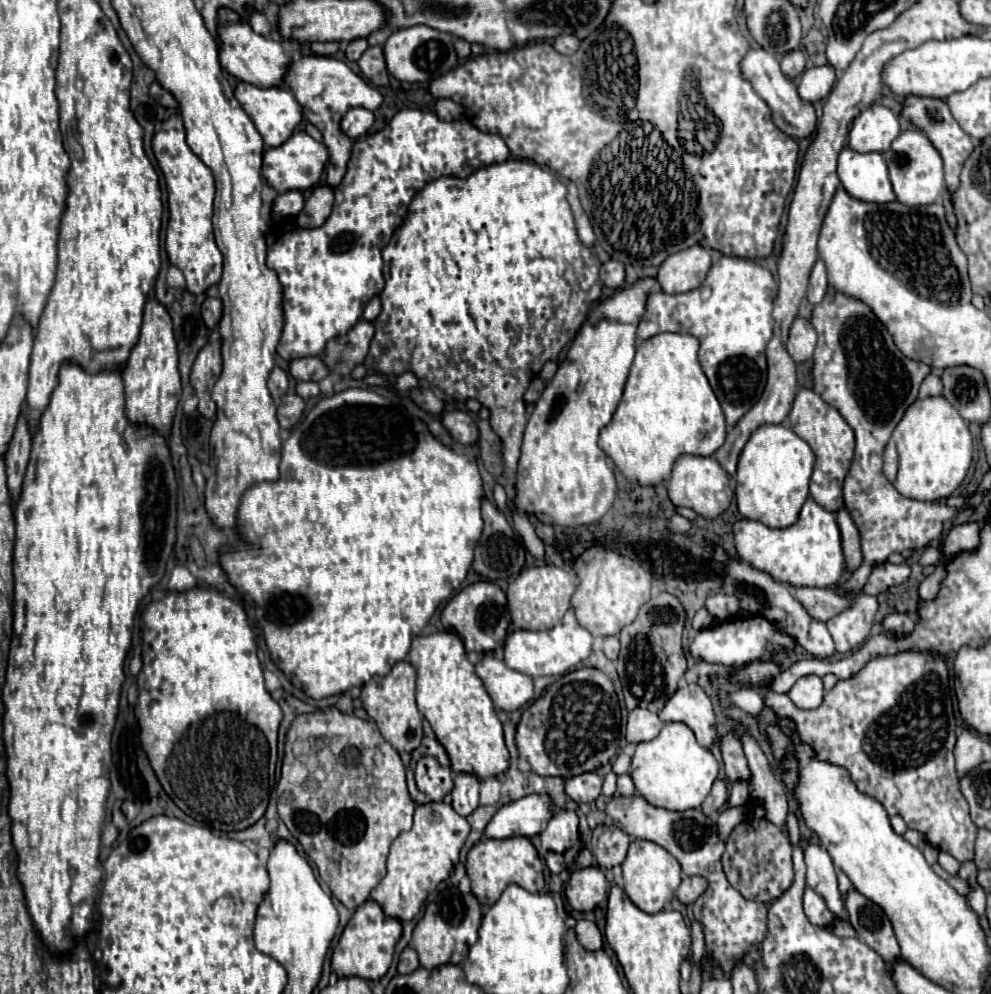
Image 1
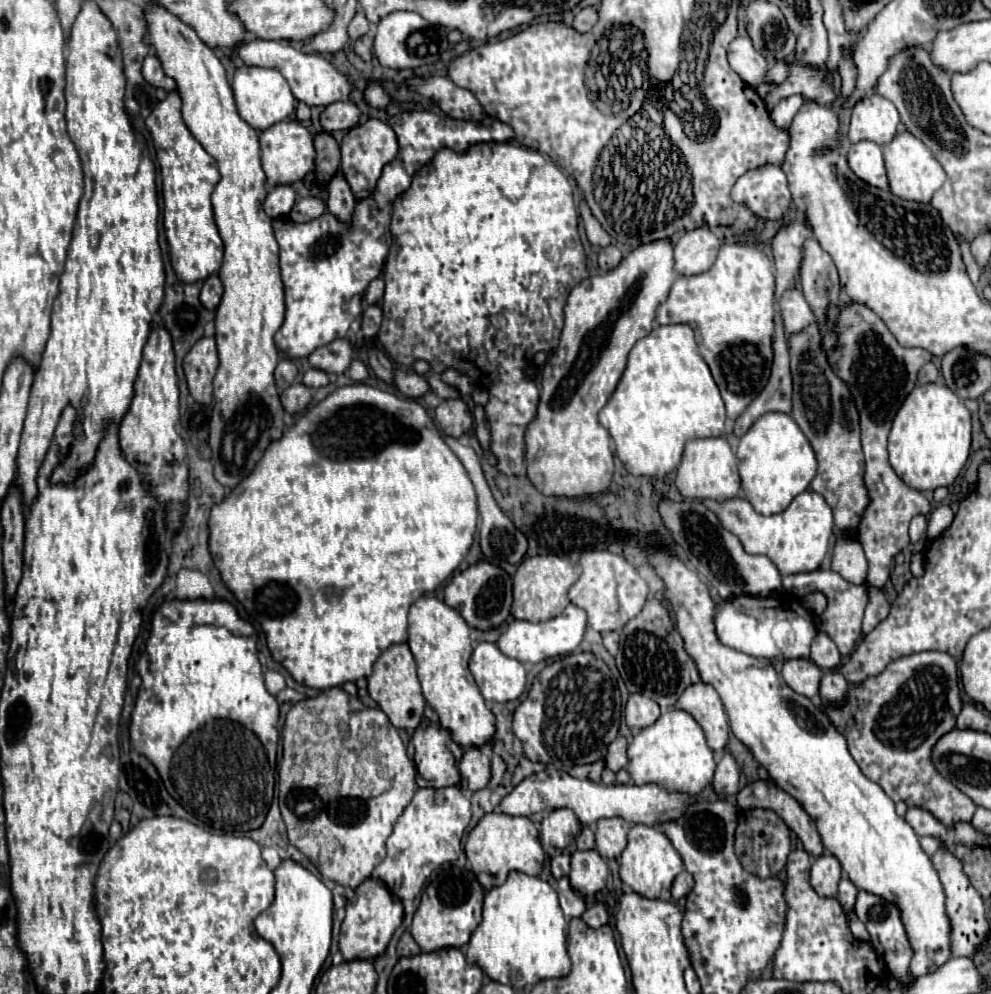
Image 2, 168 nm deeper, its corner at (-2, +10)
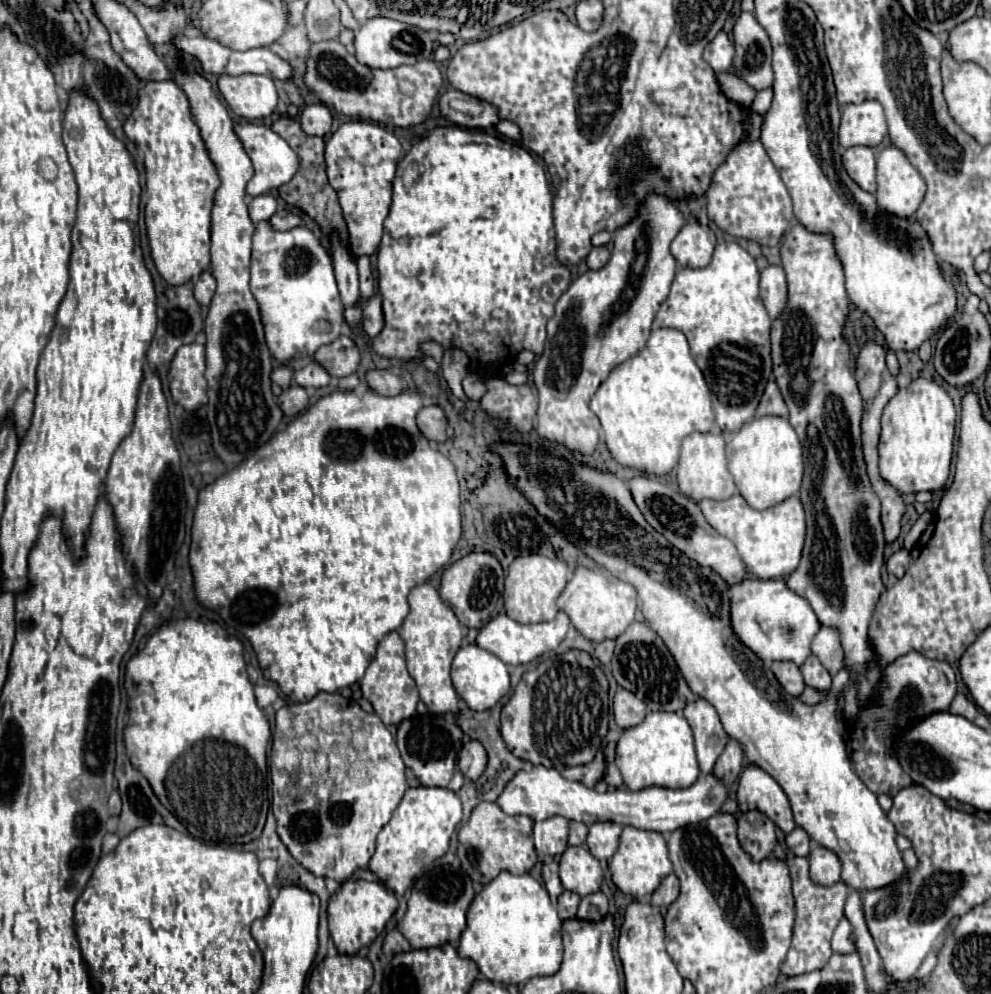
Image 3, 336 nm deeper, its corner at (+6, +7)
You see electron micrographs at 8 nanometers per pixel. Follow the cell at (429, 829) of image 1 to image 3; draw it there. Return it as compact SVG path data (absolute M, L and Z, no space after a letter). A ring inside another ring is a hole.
M427 786L407 788L401 804L377 836L377 850L371 856L369 870L375 872L389 890L393 890L397 896L403 896L423 866L431 864L447 852L449 838L461 822L461 816L461 800L455 792Z

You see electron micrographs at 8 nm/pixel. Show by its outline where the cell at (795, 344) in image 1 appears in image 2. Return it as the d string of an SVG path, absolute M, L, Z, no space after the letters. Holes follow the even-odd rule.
M799 289L785 291L781 301L779 301L779 307L781 307L787 337L793 337L801 329L805 329L807 325L815 323L815 313Z

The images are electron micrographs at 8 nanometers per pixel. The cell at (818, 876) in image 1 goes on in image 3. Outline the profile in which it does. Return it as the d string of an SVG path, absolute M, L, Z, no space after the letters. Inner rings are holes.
M749 764L749 766L743 770L743 774L741 774L741 778L739 778L737 800L739 800L743 812L745 812L745 810L757 808L759 812L767 814L767 816L769 816L785 834L789 834L789 832L795 828L793 812L791 812L791 806L789 806L789 800L787 800L785 792L781 790L781 786L779 786L765 770L761 770L761 768L755 766L755 764Z

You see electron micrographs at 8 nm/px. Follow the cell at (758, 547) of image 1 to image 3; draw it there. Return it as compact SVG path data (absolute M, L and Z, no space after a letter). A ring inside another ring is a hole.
M733 494L729 500L721 500L721 502L701 500L699 508L705 520L719 534L733 540L741 560L745 560L747 570L757 578L761 580L771 580L781 576L785 578L797 568L805 542L805 512L799 496L791 496L767 510L749 508L749 504L741 494Z

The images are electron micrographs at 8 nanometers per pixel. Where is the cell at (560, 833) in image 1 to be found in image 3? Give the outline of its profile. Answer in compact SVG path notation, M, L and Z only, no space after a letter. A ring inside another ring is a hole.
M553 816L549 820L535 822L533 826L535 850L547 856L563 854L567 848L567 834L569 834L569 820L565 820L563 816Z

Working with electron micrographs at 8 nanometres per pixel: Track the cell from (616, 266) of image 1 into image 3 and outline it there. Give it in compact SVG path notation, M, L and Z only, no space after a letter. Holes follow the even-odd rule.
M599 246L599 248L593 248L591 252L589 252L589 256L587 256L587 266L591 268L591 270L599 270L599 268L603 268L605 264L607 264L607 260L609 260L609 250L605 248L605 246Z

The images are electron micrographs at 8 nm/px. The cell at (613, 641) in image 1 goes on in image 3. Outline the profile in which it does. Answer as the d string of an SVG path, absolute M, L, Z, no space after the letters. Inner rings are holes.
M605 640L605 642L595 644L595 658L601 664L609 664L611 662L611 656L613 656L613 648L615 648L615 642L613 640Z

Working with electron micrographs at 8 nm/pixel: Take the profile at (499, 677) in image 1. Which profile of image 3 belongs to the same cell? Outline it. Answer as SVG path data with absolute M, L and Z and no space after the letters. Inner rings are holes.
M477 644L459 648L451 664L451 680L457 696L475 712L493 708L509 692L509 686L511 686L507 666L495 654L479 648Z

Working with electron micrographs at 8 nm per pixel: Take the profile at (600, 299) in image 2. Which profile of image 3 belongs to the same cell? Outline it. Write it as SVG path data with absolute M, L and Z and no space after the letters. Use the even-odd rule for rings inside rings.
M663 194L645 196L637 216L615 230L609 262L601 270L581 274L561 294L553 318L547 322L545 350L533 368L539 392L537 432L541 436L581 454L595 450L599 420L589 410L589 400L615 366L645 348L655 312L667 298L675 276L677 260L669 252L669 244L683 224L685 218L675 200Z

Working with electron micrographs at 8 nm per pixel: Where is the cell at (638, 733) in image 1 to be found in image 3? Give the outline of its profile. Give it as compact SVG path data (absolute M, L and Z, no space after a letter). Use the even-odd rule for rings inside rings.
M619 688L613 698L613 714L619 728L631 728L643 722L647 708L641 700L637 700L637 696L633 696L633 692Z

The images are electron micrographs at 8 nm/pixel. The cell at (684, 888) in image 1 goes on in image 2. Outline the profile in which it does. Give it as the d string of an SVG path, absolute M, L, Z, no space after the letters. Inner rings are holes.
M681 871L681 873L675 877L675 881L673 881L671 895L673 895L675 899L681 899L681 897L685 897L685 895L693 889L693 885L695 885L693 875L687 873L687 871Z

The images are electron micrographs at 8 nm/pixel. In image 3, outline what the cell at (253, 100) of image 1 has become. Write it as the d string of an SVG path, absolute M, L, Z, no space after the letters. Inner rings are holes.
M223 74L217 80L217 88L225 104L245 120L259 120L273 114L277 108L277 90L265 74Z

